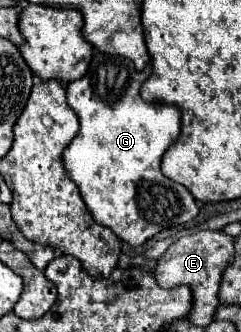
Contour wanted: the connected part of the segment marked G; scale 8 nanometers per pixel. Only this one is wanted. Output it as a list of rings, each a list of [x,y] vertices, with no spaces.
[[[94,52],[88,72],[68,84],[66,100],[68,106],[80,120],[80,132],[70,142],[70,146],[62,152],[62,164],[70,180],[80,190],[82,200],[86,202],[94,220],[102,226],[108,226],[120,240],[140,246],[154,234],[168,228],[168,222],[182,222],[182,206],[196,206],[192,194],[168,180],[160,172],[162,154],[176,142],[180,134],[180,108],[172,104],[150,104],[142,100],[140,86],[150,76],[152,68],[148,66],[142,72],[136,72],[134,62],[124,56],[108,56],[102,52]]]

